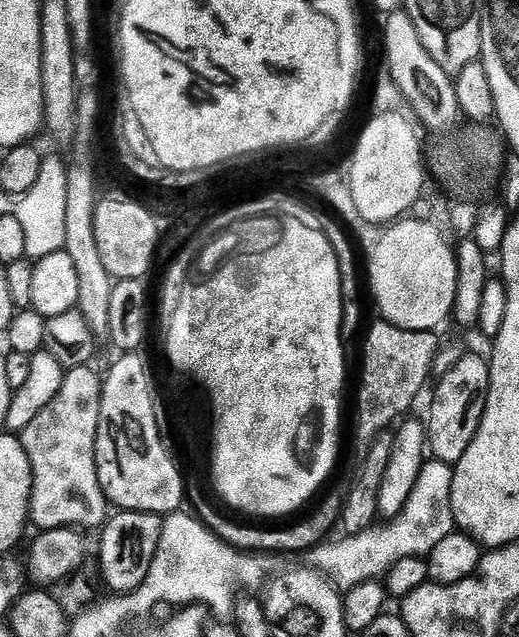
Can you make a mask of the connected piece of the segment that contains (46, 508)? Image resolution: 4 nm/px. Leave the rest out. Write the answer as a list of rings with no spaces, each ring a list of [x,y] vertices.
[[[90,366],[69,369],[56,398],[20,433],[34,475],[29,519],[38,530],[75,526],[82,530],[98,530],[108,519],[108,501],[98,481],[94,457],[103,377],[92,369]]]

